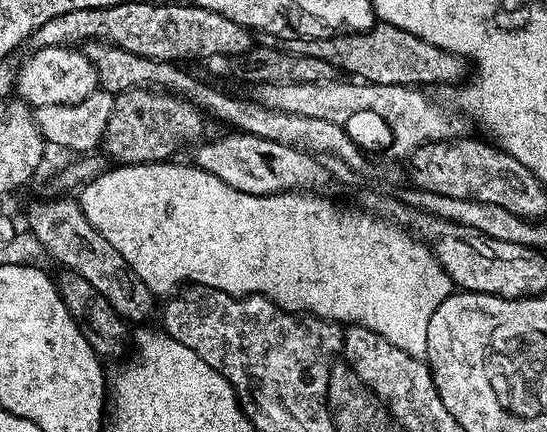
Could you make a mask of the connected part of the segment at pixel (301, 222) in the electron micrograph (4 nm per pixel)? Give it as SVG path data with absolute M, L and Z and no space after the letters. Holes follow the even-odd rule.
M159 161L118 165L113 169L103 171L85 184L79 190L78 202L85 219L124 257L136 277L155 296L169 296L173 287L186 282L229 295L262 295L286 311L363 327L412 357L426 358L428 321L432 321L432 313L440 309L455 286L433 251L397 223L365 209L338 211L336 204L318 196L321 194L301 191L241 196L242 208L234 219L238 191L196 166L177 167L174 161ZM234 221L246 226L246 239L229 239Z

